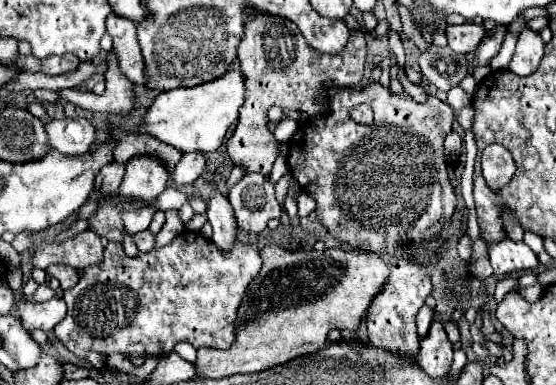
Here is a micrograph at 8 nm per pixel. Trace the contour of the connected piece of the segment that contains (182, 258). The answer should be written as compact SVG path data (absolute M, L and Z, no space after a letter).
M182 231L172 243L152 249L150 253L138 253L136 257L128 257L122 243L110 241L104 249L102 263L86 267L78 285L64 291L68 313L54 327L54 335L78 357L84 357L90 349L102 355L140 353L146 357L162 357L180 341L188 341L196 349L226 349L234 343L234 321L246 287L258 275L260 267L262 257L256 245L234 241L230 251L222 251L210 239L194 231Z

